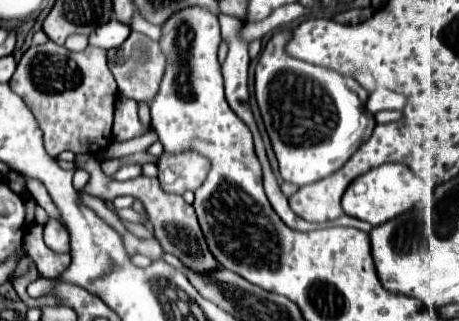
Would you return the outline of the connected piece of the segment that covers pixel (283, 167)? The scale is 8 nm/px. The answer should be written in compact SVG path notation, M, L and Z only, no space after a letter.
M278 31L272 35L266 49L262 51L260 61L256 65L256 101L260 107L268 137L272 141L272 149L278 159L282 179L286 183L304 187L344 167L344 163L372 135L376 121L374 121L374 115L368 113L360 101L359 94L366 96L366 99L369 94L359 83L356 83L352 77L332 73L330 69L316 67L300 59L292 59L284 51L284 45L288 43L288 39L290 39L290 31Z

